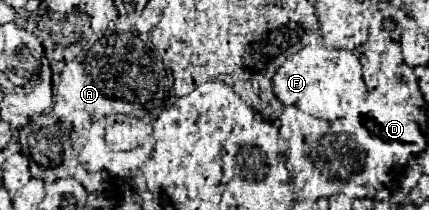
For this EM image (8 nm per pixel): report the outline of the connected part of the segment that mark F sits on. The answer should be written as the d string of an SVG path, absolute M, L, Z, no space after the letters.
M307 44L279 66L273 76L273 94L281 104L293 104L313 118L341 120L349 112L355 112L365 98L359 58L351 50Z

